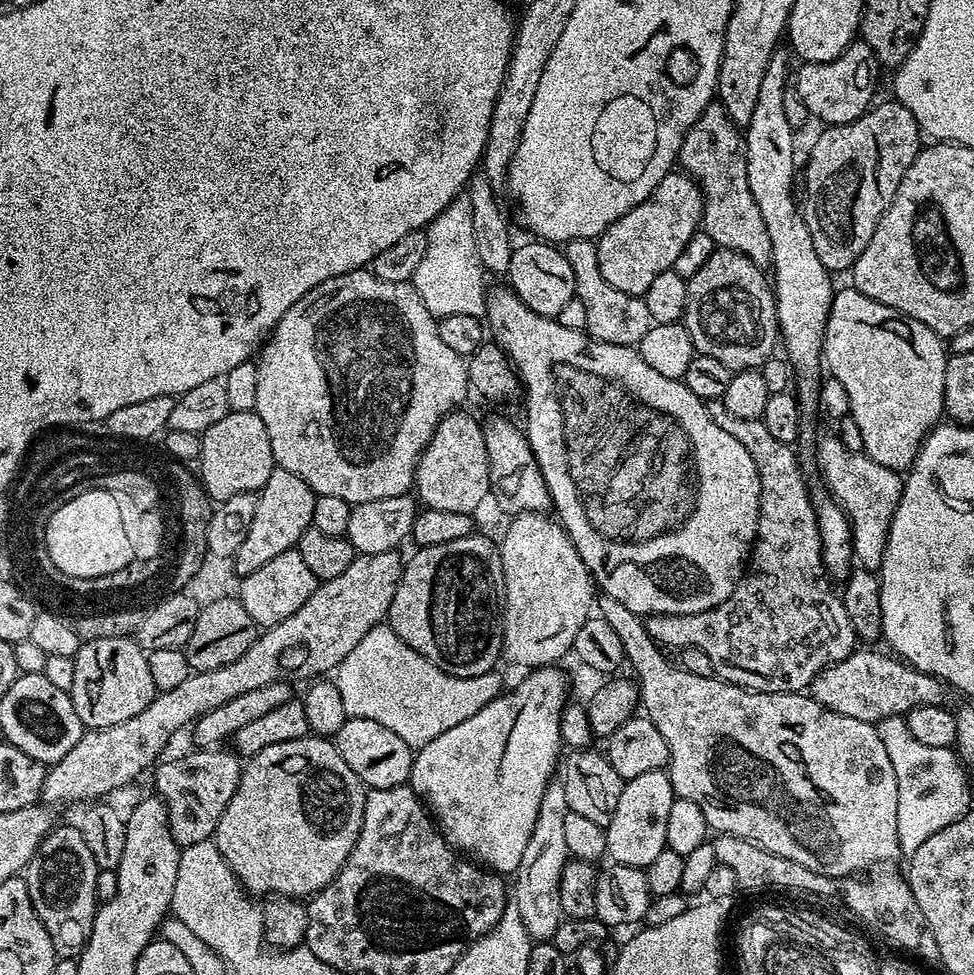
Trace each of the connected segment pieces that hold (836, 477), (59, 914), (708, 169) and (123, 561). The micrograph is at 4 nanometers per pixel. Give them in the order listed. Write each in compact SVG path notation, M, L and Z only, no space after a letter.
M839 435L824 436L816 444L816 464L824 471L827 491L839 503L852 528L852 555L861 568L879 569L884 561L888 531L904 493L901 473L878 466L863 452L846 450Z
M53 827L48 837L40 843L34 858L28 863L26 879L30 890L30 902L50 934L57 957L76 958L90 938L98 901L96 898L97 866L94 854L86 847L79 827Z
M719 102L708 104L682 138L678 164L699 184L700 193L704 196L702 231L714 238L717 248L746 254L750 262L767 269L772 262L770 236L766 234L758 202L754 202L754 194L750 194L744 137Z
M93 487L54 511L45 528L45 546L58 570L78 578L90 579L122 570L134 559L114 494Z

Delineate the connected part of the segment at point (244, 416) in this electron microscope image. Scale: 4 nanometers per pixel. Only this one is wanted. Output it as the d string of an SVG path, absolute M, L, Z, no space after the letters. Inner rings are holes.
M230 410L226 418L214 422L214 426L199 433L199 437L200 455L194 464L200 467L198 479L209 500L219 502L234 498L234 494L259 493L266 486L266 478L270 478L272 469L276 467L276 459L270 450L270 436L266 434L266 426L262 426L262 418L258 418L255 411Z

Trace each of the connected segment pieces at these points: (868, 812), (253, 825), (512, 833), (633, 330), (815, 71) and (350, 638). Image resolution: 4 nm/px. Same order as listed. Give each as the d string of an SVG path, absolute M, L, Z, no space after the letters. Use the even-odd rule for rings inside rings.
M600 594L595 597L594 604L598 609L599 619L610 622L614 634L618 634L618 639L622 641L624 647L627 663L629 665L632 663L632 668L636 671L635 679L638 681L640 704L643 711L648 719L654 722L654 726L658 726L658 734L662 734L662 738L666 738L668 747L666 771L672 780L672 789L676 791L679 799L694 802L701 808L702 814L706 814L706 822L713 833L751 840L758 847L765 848L767 852L773 852L786 858L797 868L805 868L807 872L829 878L835 878L835 876L852 878L857 874L864 874L872 870L867 870L867 868L872 868L875 864L888 864L891 860L901 859L902 853L898 846L898 778L894 778L894 765L890 763L890 758L886 754L886 746L882 746L882 738L878 738L875 723L859 721L855 718L848 718L846 714L831 712L808 694L753 692L739 688L737 685L728 684L715 675L690 674L673 661L672 665L664 657L667 655L662 651L660 645L650 638L644 620L635 612L626 610L626 606L622 606L622 602L618 602L618 598Z
M309 734L290 742L278 742L278 746L266 746L266 750L247 757L246 763L240 769L238 790L234 790L234 798L230 798L226 810L222 810L222 818L216 827L214 837L216 849L222 854L224 861L232 868L233 874L240 882L240 887L253 897L267 898L274 895L311 898L317 892L321 892L340 873L350 850L354 850L354 842L358 838L362 826L365 795L366 785L358 778L358 774L354 774L354 770L350 770L350 766L346 766L342 754L337 750L335 743L331 739Z
M560 666L531 669L517 682L513 692L501 691L478 714L466 718L466 722L458 722L458 726L450 726L446 734L438 734L434 742L415 753L412 762L410 787L426 802L445 840L469 857L481 856L483 863L497 874L515 873L518 862L522 862L526 842L530 842L534 830L534 818L538 818L538 806L542 806L542 794L546 794L552 783L562 756L560 716L569 699L568 676L562 669Z
M571 240L562 248L565 258L570 262L570 270L576 283L576 299L586 306L586 331L598 342L611 344L639 345L646 330L652 327L650 310L646 310L646 302L638 296L622 294L622 290L614 290L602 272L598 270L598 254L596 240Z
M863 38L853 40L846 50L842 50L842 54L838 54L838 58L834 58L830 62L801 63L799 67L800 69L797 72L795 69L794 72L794 87L798 98L802 98L802 106L806 106L809 117L813 121L821 120L821 125L824 126L849 124L873 107L872 91L876 88L878 61Z
M393 550L383 552L382 554L366 554L365 556L356 555L350 562L350 566L346 566L343 574L338 574L338 578L330 578L329 580L317 583L314 594L310 594L310 598L306 598L306 602L302 602L302 607L294 614L290 614L290 618L286 618L286 622L278 622L272 628L263 629L257 635L255 642L250 646L250 650L246 650L246 654L242 654L242 658L238 658L234 662L230 662L226 666L222 666L218 670L210 670L209 672L192 672L186 678L186 682L182 682L175 690L166 690L165 692L157 692L156 697L150 702L150 706L146 706L146 710L142 710L142 714L134 714L134 718L126 718L126 722L118 722L118 726L110 726L109 728L94 728L85 731L84 737L74 746L74 750L70 750L70 754L66 754L57 762L51 765L44 773L44 791L42 800L45 805L53 806L52 804L76 804L79 800L83 802L96 802L101 798L108 798L111 792L116 792L119 788L127 786L131 780L136 780L144 771L151 769L165 755L164 747L168 744L168 739L175 732L180 732L189 727L202 714L206 714L210 710L214 710L214 706L222 706L222 702L230 702L230 698L238 698L238 694L246 694L250 690L258 690L262 686L268 686L279 680L285 682L295 681L295 676L308 676L307 678L320 678L325 674L331 673L342 662L342 658L346 658L346 654L350 654L350 650L354 650L354 646L358 646L358 642L362 642L362 638L366 638L366 634L370 634L370 630L374 630L377 624L382 624L387 621L388 611L390 610L390 602L394 598L394 590L396 583L400 581L400 575L404 572L405 561L400 560L401 553Z

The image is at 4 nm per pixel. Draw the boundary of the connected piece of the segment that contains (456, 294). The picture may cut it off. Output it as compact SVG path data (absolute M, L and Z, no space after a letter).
M468 195L455 196L450 202L450 206L446 206L446 210L442 210L442 214L438 214L428 223L426 231L428 233L426 254L422 254L422 262L418 262L418 270L414 270L410 281L418 290L426 310L430 310L430 314L437 318L450 314L470 314L483 317L486 273L478 258L478 249L474 247L474 214L470 211Z

